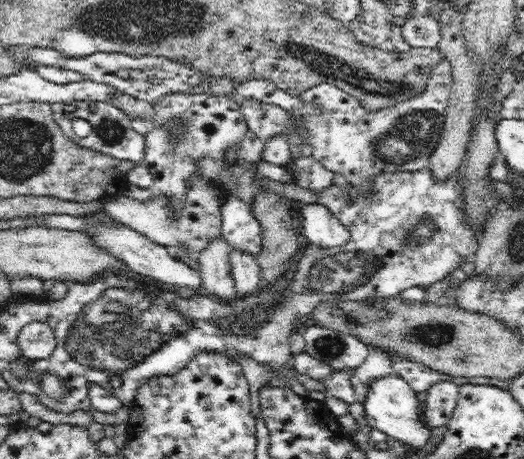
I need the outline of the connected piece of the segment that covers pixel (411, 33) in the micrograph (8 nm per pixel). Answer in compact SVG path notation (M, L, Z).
M418 16L408 19L402 25L402 36L411 48L438 48L441 27L433 16Z

